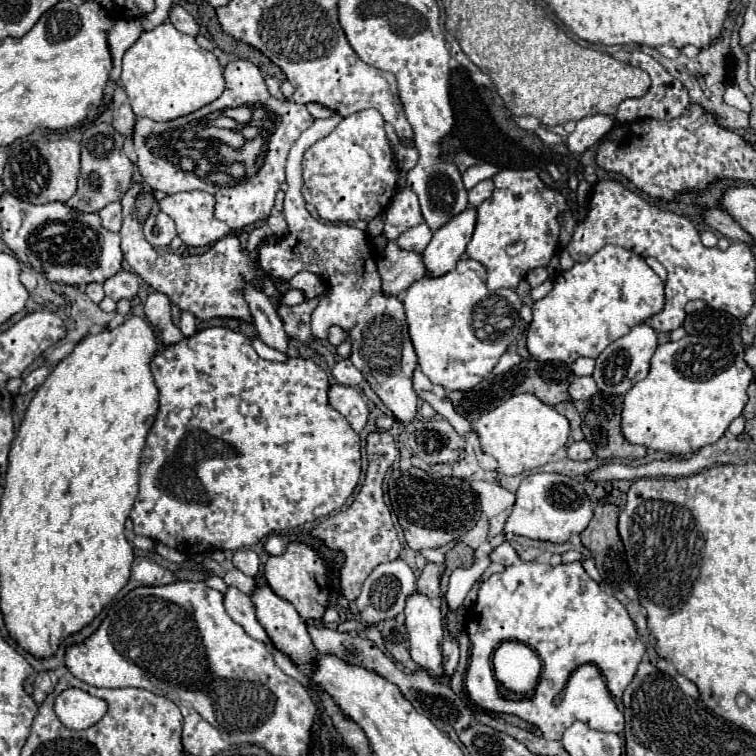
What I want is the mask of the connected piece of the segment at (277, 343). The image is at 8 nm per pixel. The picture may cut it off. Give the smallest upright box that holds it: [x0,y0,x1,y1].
[243,283,289,353]

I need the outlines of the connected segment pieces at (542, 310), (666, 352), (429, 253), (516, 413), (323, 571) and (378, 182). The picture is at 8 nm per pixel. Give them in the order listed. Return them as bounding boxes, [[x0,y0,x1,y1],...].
[[527,245,665,363],[621,335,753,455],[423,205,477,275],[473,393,569,475],[265,543,331,621],[303,109,397,223]]

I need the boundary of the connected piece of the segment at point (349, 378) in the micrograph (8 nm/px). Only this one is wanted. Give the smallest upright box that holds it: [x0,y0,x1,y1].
[331,359,363,387]

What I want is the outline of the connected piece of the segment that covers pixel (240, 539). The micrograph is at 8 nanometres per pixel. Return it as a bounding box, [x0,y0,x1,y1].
[131,327,361,555]

